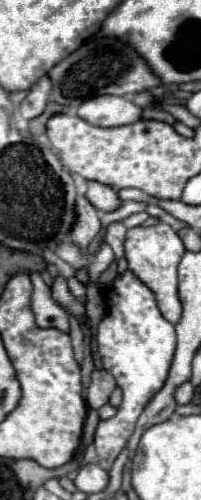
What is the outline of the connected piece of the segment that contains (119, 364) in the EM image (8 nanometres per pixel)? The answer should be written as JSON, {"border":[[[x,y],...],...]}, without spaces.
{"border":[[[130,270],[116,276],[112,288],[104,292],[104,302],[106,316],[100,320],[96,332],[98,352],[102,356],[102,368],[114,376],[116,386],[122,390],[122,404],[114,418],[98,424],[94,446],[102,464],[110,466],[132,436],[134,424],[146,404],[164,386],[176,350],[176,334],[174,326],[162,316],[154,292]]]}

